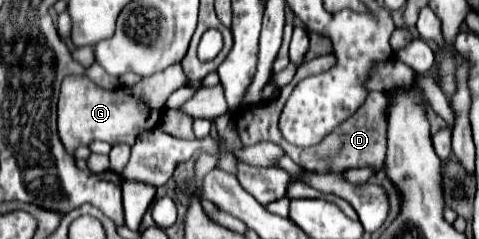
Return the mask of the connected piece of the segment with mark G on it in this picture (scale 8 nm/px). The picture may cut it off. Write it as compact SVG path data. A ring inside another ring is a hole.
M171 65L165 71L141 79L133 87L117 87L103 89L97 87L91 79L83 77L65 77L59 95L59 137L69 153L73 153L79 145L89 145L91 141L107 141L109 145L127 143L133 145L139 133L147 129L155 129L159 125L161 113L165 111L165 103L173 91L189 85L181 65Z

